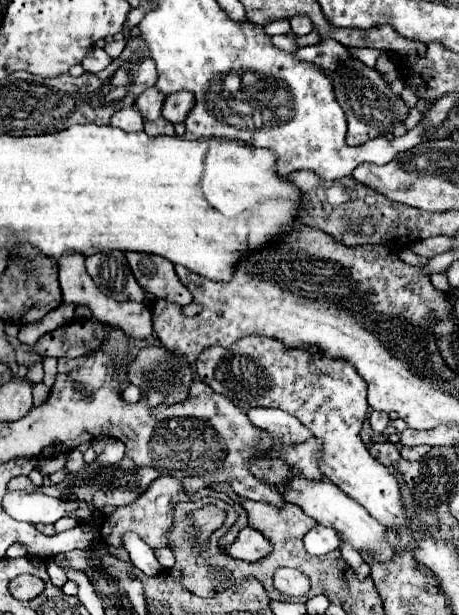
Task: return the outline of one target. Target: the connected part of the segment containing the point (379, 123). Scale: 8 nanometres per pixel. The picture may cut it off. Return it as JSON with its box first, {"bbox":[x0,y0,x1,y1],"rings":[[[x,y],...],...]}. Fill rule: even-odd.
{"bbox":[329,58,409,146],"rings":[[[353,58],[349,62],[341,62],[339,70],[335,70],[329,78],[335,86],[337,102],[341,104],[341,108],[347,116],[347,122],[349,122],[349,130],[347,130],[347,138],[345,138],[347,146],[361,146],[375,136],[389,134],[395,128],[395,124],[405,122],[409,108],[403,104],[403,100],[399,96],[395,96],[391,92],[387,82],[375,68],[369,68],[361,60]]]}

